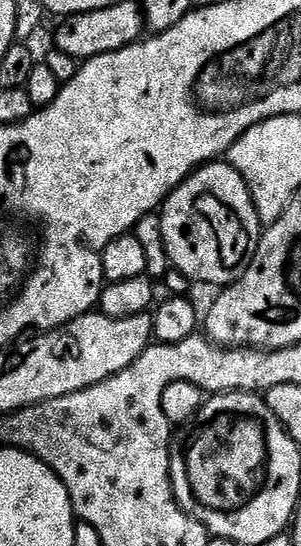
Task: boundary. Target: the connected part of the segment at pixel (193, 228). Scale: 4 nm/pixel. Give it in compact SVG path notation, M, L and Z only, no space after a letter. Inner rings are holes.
M207 163L195 169L162 202L160 216L170 265L194 281L217 287L233 285L248 271L264 232L244 179L229 163Z

